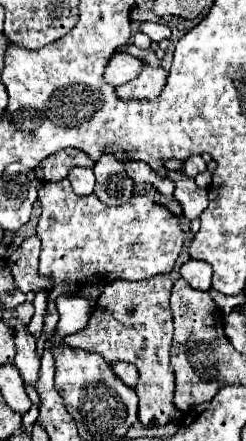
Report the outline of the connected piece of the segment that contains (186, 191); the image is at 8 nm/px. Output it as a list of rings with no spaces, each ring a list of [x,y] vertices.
[[[167,172],[167,176],[175,182],[175,200],[183,208],[183,216],[195,220],[207,208],[207,190],[199,188],[193,178],[187,178],[179,172]]]

